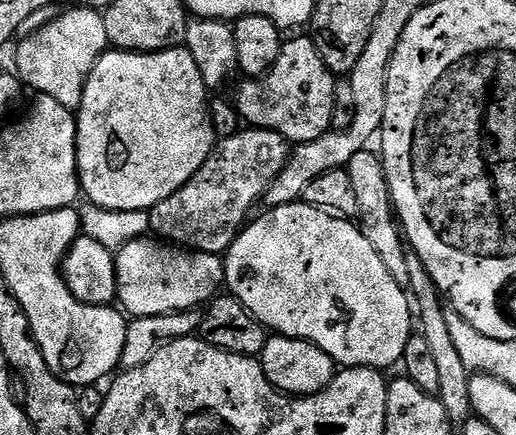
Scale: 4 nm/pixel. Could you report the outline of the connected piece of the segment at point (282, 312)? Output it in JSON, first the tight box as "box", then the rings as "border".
{"box":[223,203,414,371],"border":[[[303,203],[268,209],[264,211],[260,218],[258,217],[241,229],[239,235],[236,236],[235,243],[228,248],[227,254],[223,258],[224,285],[227,292],[238,298],[261,321],[265,329],[282,337],[297,337],[303,341],[314,343],[319,349],[326,351],[326,355],[330,355],[330,359],[336,362],[337,366],[381,371],[388,371],[391,365],[399,366],[404,360],[407,341],[414,334],[414,309],[410,304],[410,297],[405,286],[398,284],[394,275],[390,275],[386,263],[382,263],[378,251],[374,251],[374,247],[370,247],[370,239],[366,239],[366,235],[360,230],[359,224],[337,217],[335,213],[327,213],[318,207],[310,207]]]}

